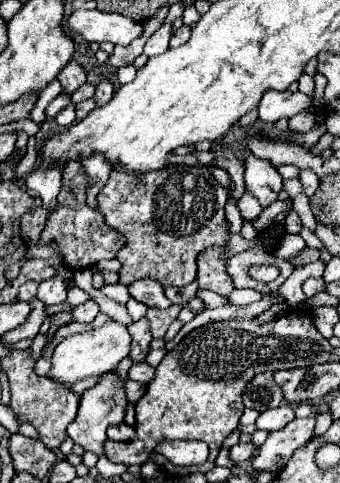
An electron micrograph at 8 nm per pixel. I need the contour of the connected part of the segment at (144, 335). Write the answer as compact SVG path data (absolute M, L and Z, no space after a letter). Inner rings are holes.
M148 319L134 321L132 325L128 325L128 331L130 331L130 335L132 335L132 351L130 351L132 363L142 363L142 361L146 361L146 355L148 355L148 351L150 351L150 341L152 341Z

